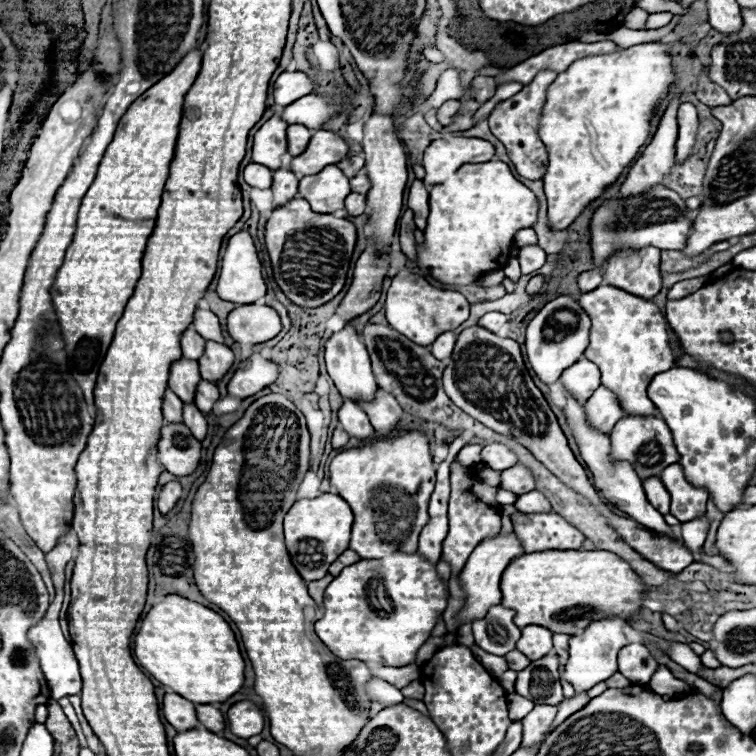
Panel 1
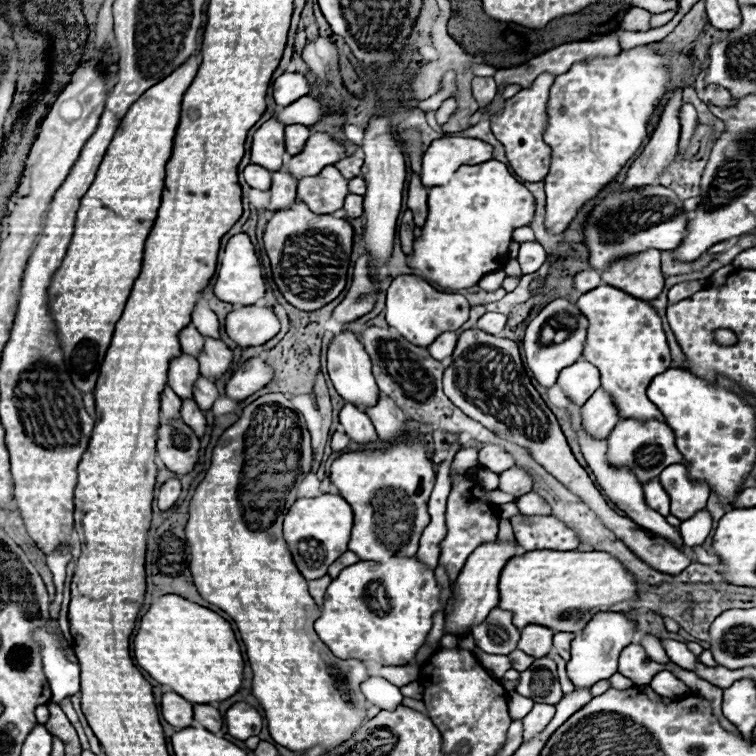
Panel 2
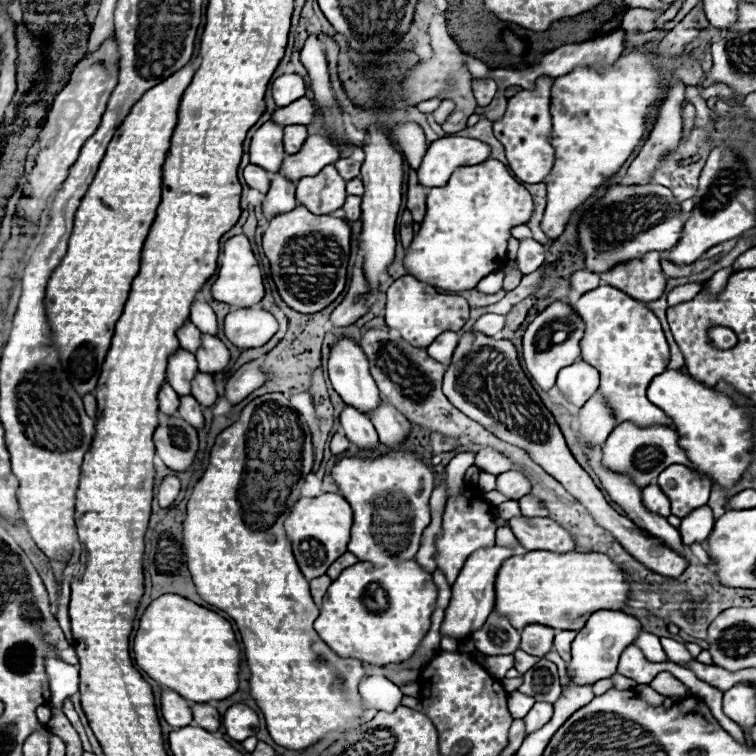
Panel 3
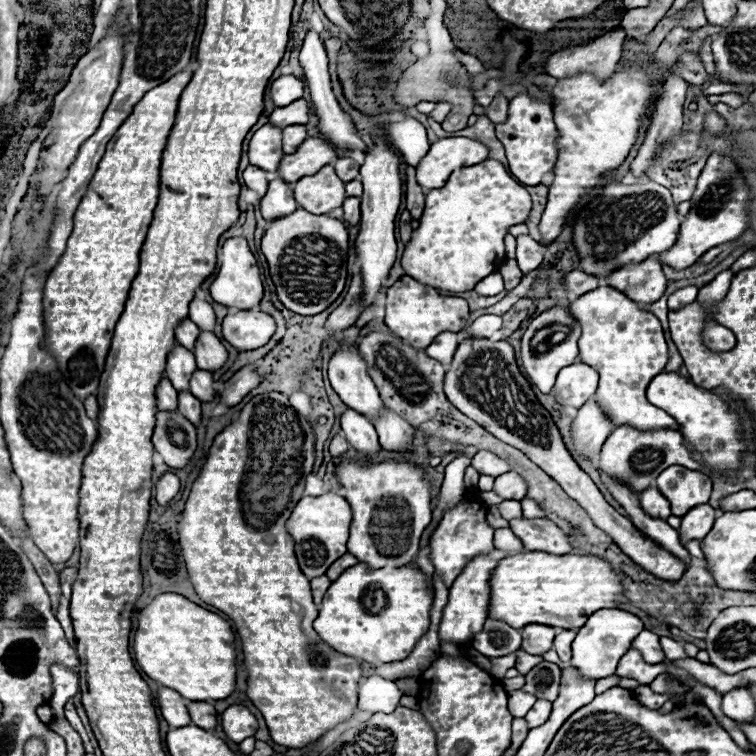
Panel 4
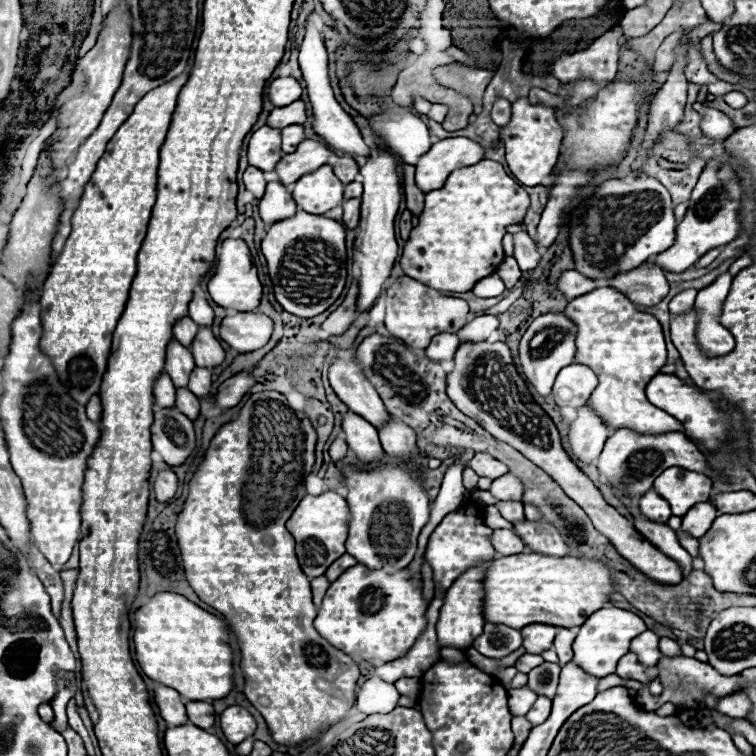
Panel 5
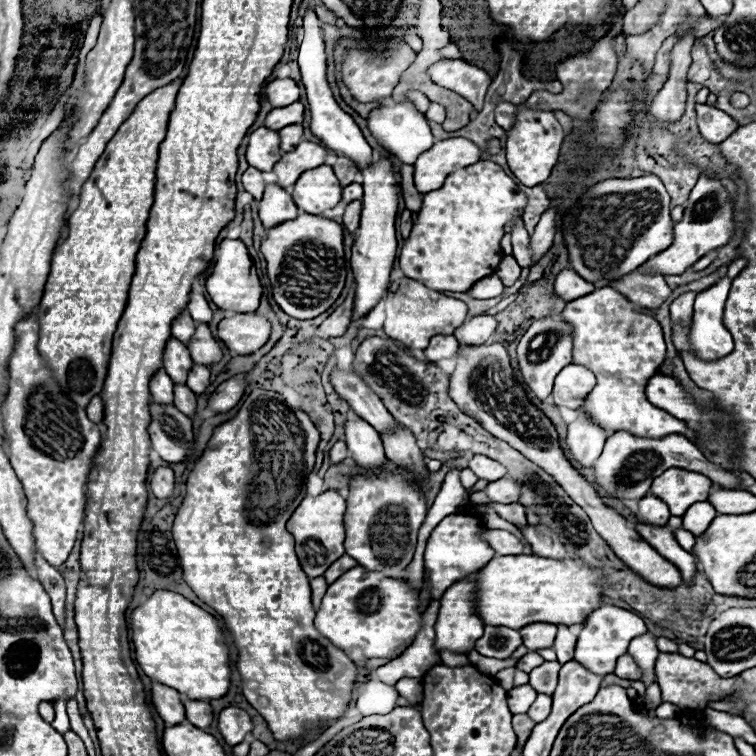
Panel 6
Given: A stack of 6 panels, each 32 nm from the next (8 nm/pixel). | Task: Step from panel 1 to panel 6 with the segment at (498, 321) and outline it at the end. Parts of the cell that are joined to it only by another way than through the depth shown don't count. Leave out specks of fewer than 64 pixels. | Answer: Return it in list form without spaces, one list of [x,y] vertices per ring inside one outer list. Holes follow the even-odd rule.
[[[482,314],[482,316],[474,316],[472,320],[464,322],[456,332],[454,336],[460,340],[460,344],[484,344],[490,334],[496,330],[498,322],[494,316],[488,316],[488,314]]]

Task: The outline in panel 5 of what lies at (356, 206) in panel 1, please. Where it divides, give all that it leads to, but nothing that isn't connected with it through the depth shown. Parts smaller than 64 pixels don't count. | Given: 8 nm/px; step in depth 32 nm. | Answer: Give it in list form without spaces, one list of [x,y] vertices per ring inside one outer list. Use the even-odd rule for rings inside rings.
[[[350,198],[344,202],[344,224],[356,228],[360,222],[360,198]]]

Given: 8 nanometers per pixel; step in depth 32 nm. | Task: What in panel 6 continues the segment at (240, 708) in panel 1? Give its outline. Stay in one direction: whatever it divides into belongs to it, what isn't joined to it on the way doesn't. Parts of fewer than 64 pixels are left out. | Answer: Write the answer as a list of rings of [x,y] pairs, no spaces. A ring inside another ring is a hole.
[[[230,706],[230,708],[224,708],[220,712],[220,716],[218,716],[218,730],[224,736],[226,744],[236,746],[248,734],[252,734],[254,724],[252,724],[252,718],[248,716],[246,710],[242,710],[238,706]]]

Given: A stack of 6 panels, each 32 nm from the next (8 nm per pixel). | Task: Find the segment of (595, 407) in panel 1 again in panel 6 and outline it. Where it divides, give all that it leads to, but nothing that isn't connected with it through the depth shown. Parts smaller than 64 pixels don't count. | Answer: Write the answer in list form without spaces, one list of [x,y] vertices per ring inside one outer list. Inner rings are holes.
[[[586,412],[578,416],[576,422],[568,424],[566,444],[572,454],[572,460],[582,466],[592,466],[604,448],[604,440],[608,438],[606,430],[600,428]]]

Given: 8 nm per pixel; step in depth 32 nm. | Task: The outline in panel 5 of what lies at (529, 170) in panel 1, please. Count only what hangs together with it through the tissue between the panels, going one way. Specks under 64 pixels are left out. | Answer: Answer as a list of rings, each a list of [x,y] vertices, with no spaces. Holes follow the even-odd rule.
[[[528,98],[512,102],[512,118],[506,126],[500,126],[500,142],[506,148],[506,160],[510,172],[524,186],[538,186],[554,168],[560,154],[562,130],[554,118],[554,108],[532,104]]]

